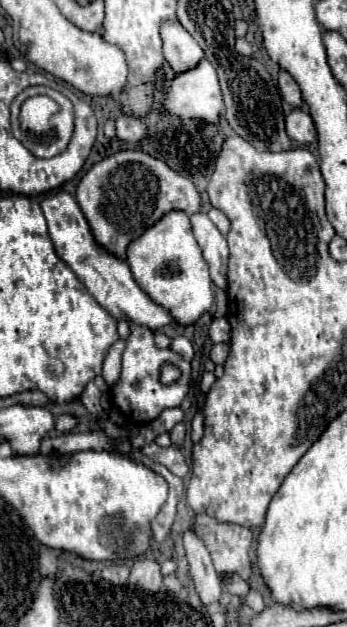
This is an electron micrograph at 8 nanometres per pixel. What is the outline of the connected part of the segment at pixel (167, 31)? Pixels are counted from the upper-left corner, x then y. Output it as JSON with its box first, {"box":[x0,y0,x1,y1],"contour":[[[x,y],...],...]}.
{"box":[161,20,205,72],"contour":[[[165,20],[161,26],[163,56],[173,72],[193,68],[205,54],[179,20]]]}

